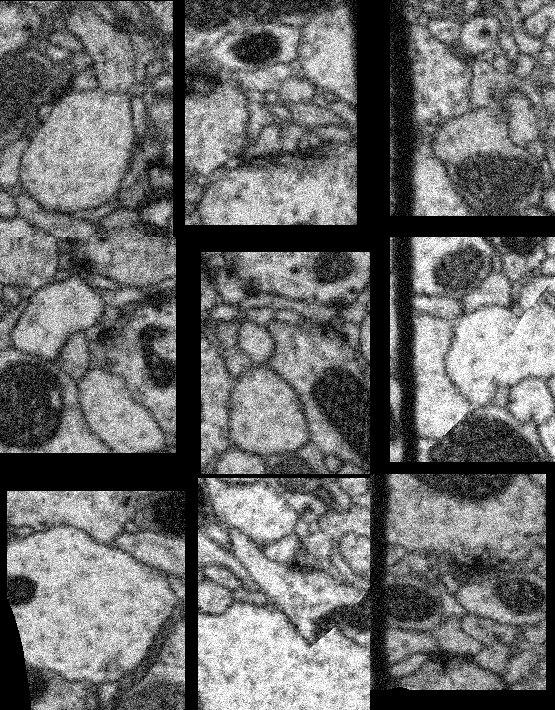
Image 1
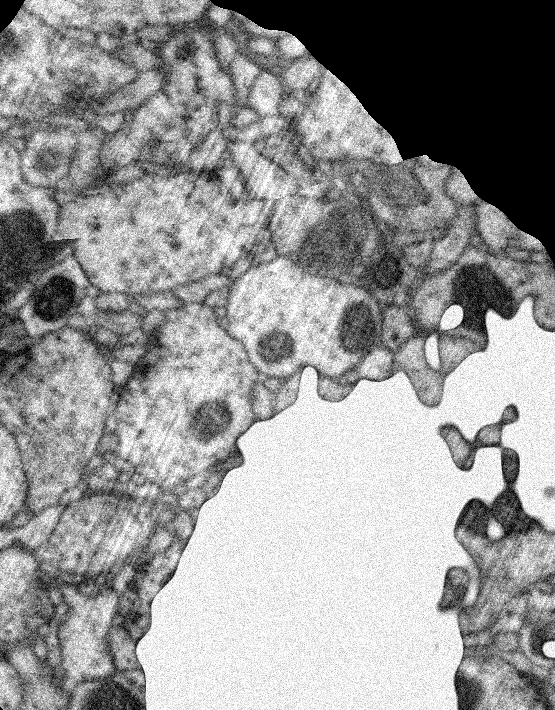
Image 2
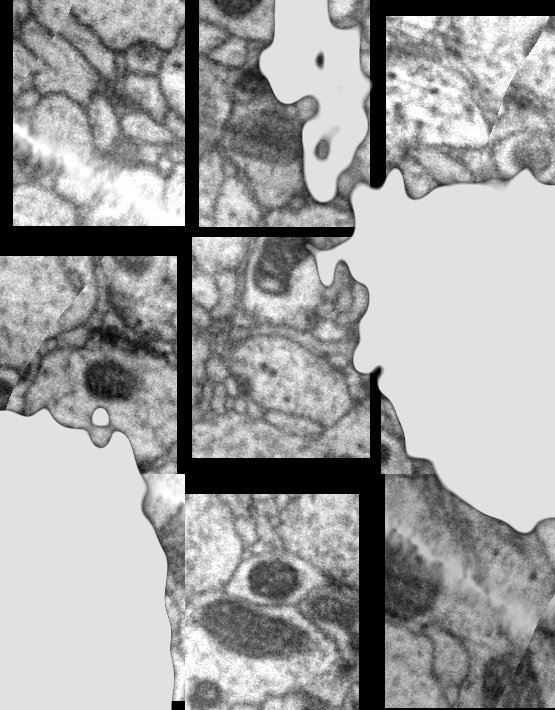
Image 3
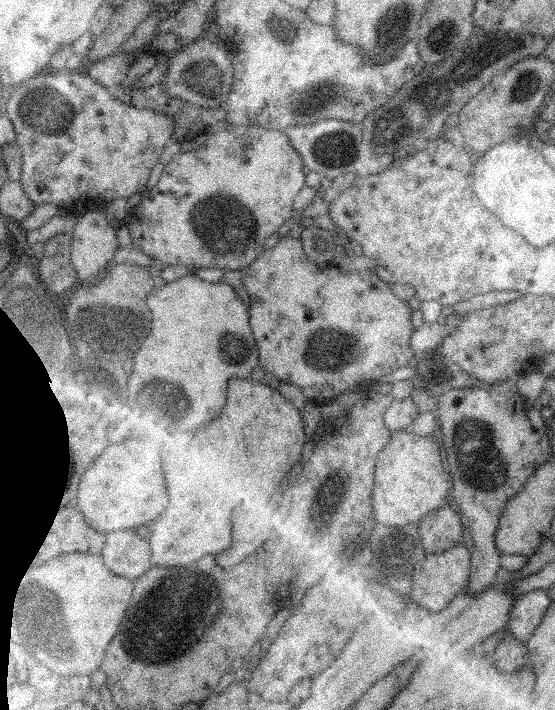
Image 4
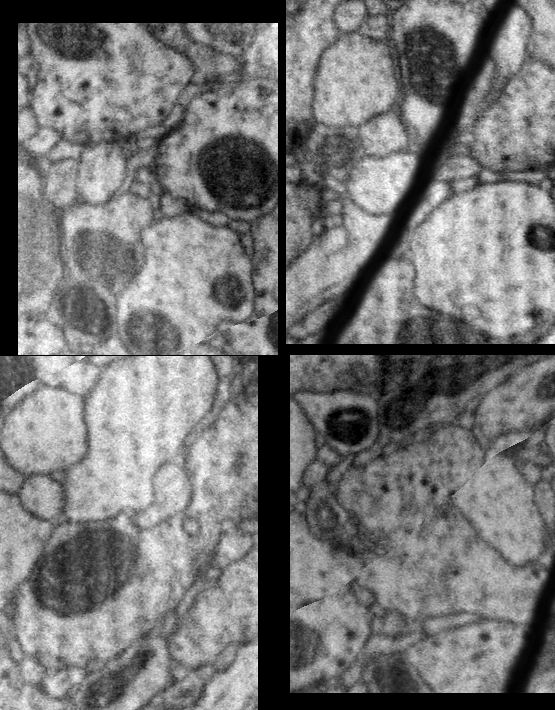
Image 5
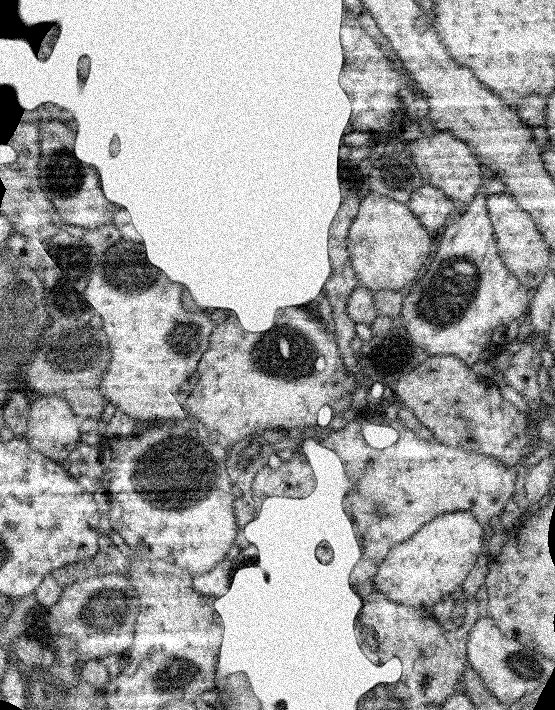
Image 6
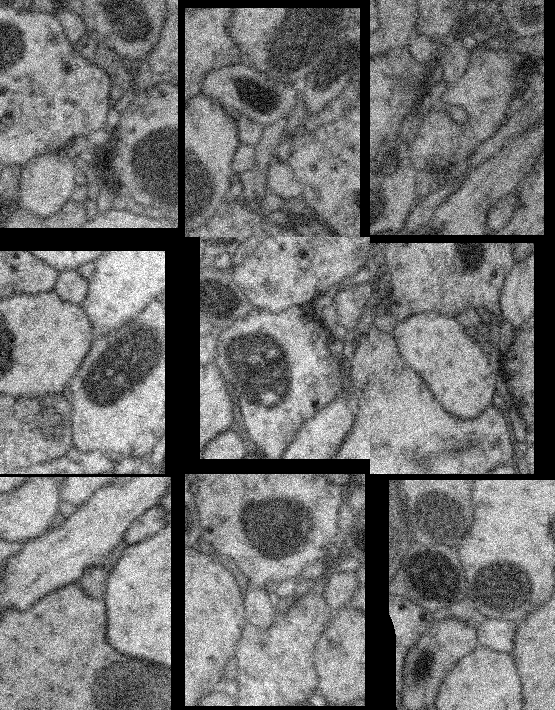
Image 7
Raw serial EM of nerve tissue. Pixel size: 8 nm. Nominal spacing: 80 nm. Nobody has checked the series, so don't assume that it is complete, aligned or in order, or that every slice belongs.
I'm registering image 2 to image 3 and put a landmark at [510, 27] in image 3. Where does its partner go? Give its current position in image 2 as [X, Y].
[224, 228]

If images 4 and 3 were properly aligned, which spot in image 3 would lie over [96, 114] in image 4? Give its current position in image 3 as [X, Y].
[404, 135]

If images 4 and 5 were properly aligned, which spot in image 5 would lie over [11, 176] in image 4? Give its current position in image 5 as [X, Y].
[29, 93]

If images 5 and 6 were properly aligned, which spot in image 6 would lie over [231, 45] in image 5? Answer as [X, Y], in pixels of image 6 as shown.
[129, 593]

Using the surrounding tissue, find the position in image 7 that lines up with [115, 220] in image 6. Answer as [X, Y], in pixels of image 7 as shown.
[483, 633]

